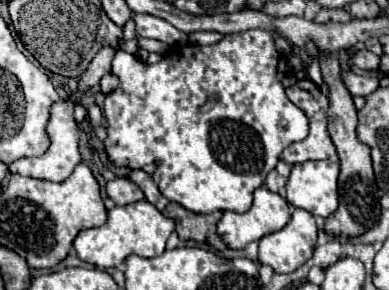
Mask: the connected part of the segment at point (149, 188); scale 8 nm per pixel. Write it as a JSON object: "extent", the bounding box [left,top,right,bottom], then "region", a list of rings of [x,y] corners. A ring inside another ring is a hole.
{"extent":[128,170,162,204],"region":[[[130,170],[130,172],[128,172],[128,178],[130,178],[130,180],[144,192],[144,196],[146,196],[148,202],[154,204],[154,202],[158,200],[158,196],[162,196],[162,194],[158,192],[158,188],[156,188],[152,176],[146,174],[144,170]]]}

